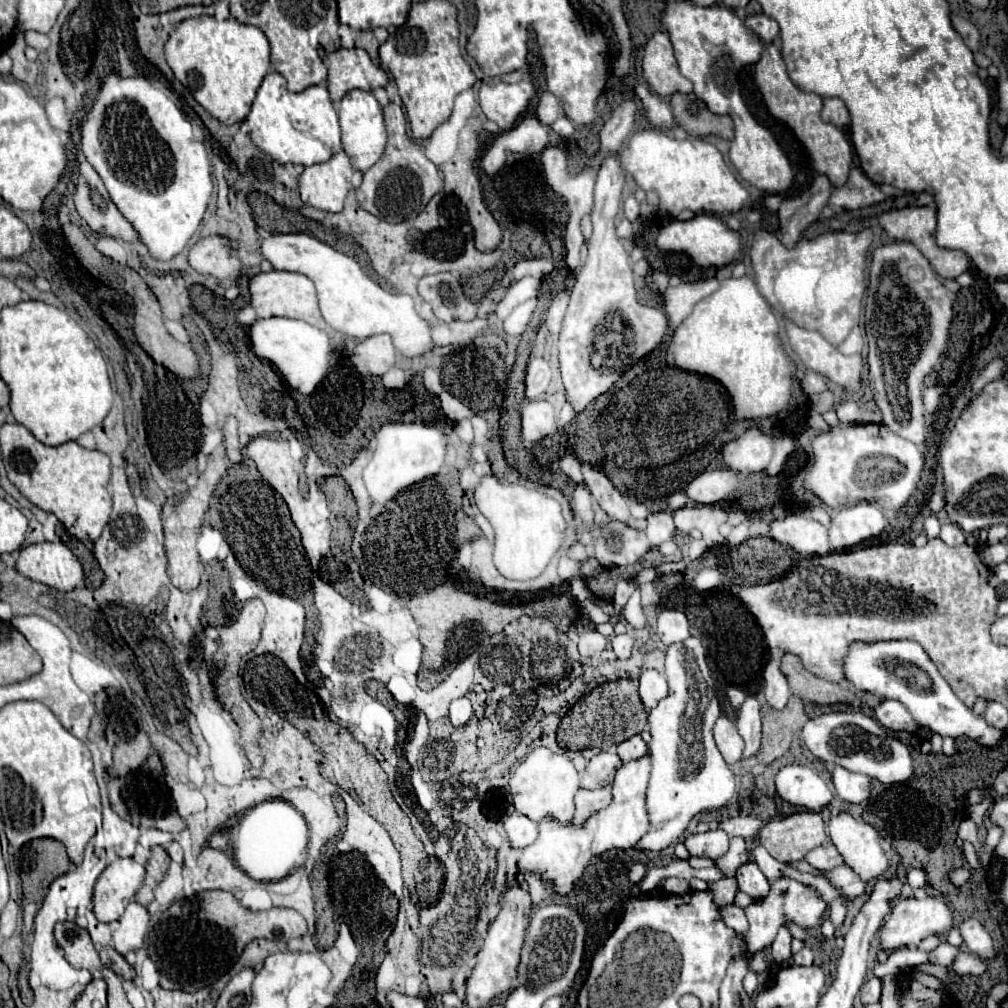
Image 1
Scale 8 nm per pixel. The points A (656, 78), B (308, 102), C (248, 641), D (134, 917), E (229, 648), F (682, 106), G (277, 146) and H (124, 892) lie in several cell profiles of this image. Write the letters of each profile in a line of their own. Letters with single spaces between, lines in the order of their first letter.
A
B G
C E
D
F
H

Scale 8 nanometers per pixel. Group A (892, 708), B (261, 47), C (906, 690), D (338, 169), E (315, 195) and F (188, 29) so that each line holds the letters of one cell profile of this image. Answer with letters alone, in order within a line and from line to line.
A
B F
C
D E

